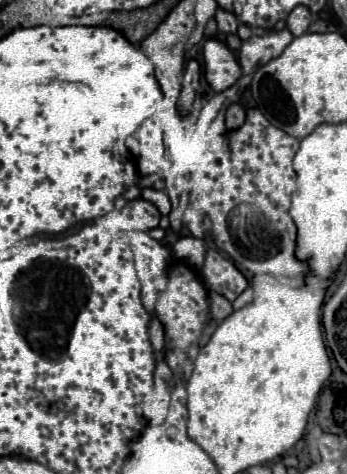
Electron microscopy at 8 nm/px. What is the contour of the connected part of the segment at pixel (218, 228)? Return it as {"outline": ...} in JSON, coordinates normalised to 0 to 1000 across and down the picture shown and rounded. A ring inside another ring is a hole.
{"outline":[[[741,228],[712,236],[706,262],[660,278],[648,300],[648,316],[597,321],[556,350],[550,435],[614,464],[625,523],[700,570],[833,586],[885,582],[890,557],[850,540],[856,477],[833,456],[839,405],[856,380],[844,329],[867,300],[775,262]]]}

